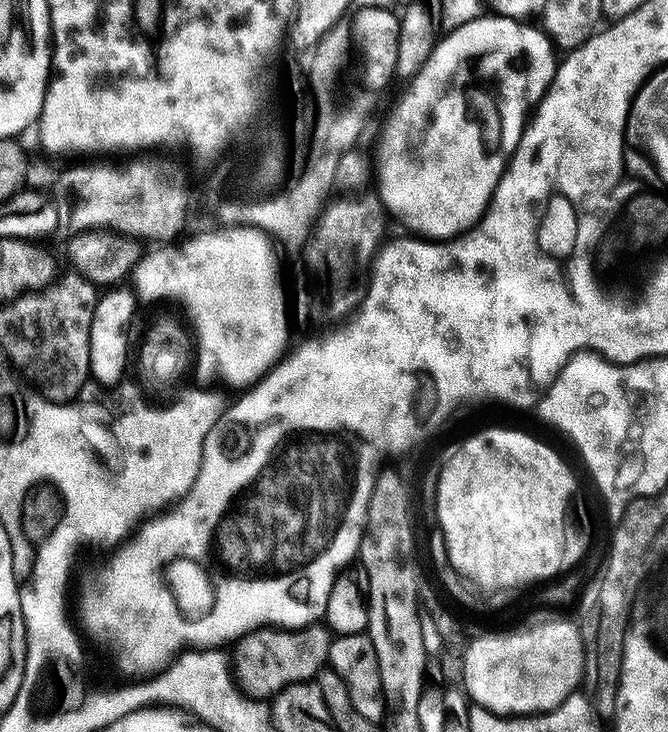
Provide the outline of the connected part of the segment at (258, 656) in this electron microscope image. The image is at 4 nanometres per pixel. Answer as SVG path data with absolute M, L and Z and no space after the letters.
M320 622L309 624L307 628L273 628L271 626L256 628L235 641L234 679L244 695L261 702L271 701L272 697L278 695L282 690L295 684L307 684L317 676L321 668L328 664L333 639L333 633Z

